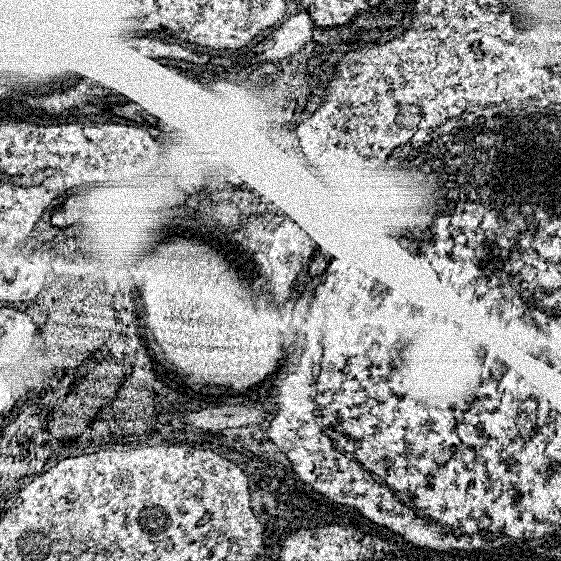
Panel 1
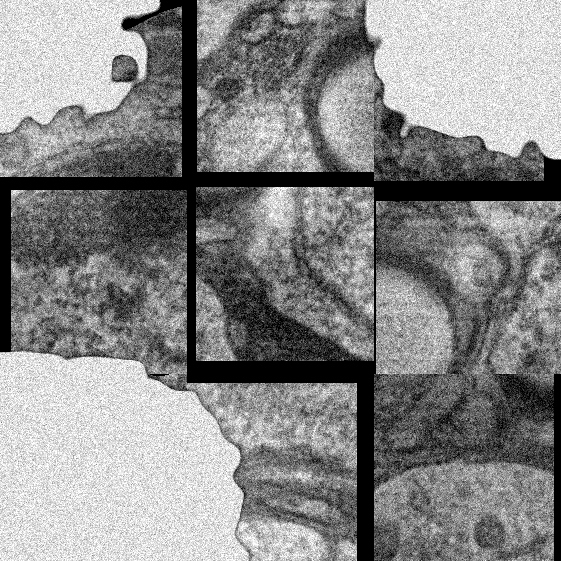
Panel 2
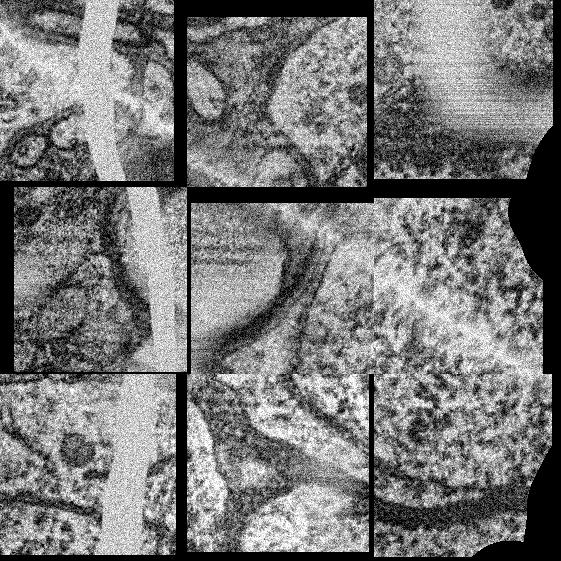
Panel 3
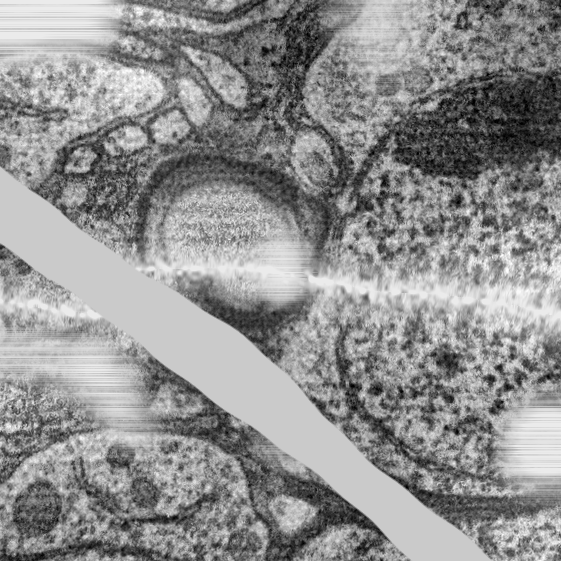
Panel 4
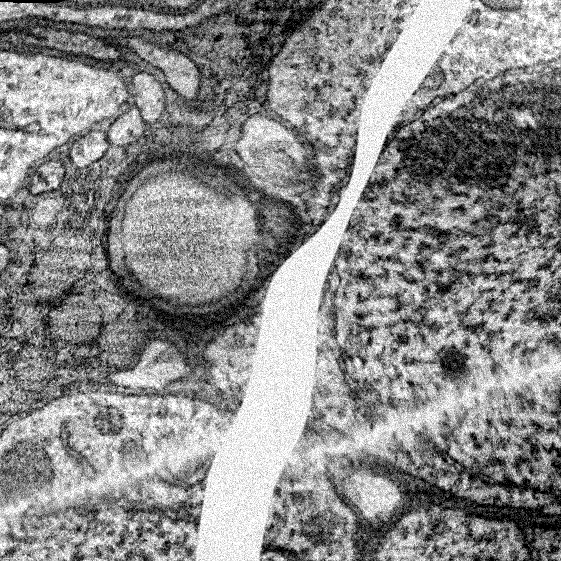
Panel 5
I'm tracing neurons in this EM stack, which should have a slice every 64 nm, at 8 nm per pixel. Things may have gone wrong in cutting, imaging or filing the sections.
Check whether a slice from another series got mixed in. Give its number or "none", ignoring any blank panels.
none

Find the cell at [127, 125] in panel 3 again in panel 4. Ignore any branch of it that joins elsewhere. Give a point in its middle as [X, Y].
[126, 140]

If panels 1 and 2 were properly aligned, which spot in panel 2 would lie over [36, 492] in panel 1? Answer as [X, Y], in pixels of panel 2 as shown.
[382, 496]

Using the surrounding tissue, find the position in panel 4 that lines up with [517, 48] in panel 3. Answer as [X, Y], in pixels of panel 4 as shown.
[538, 59]

